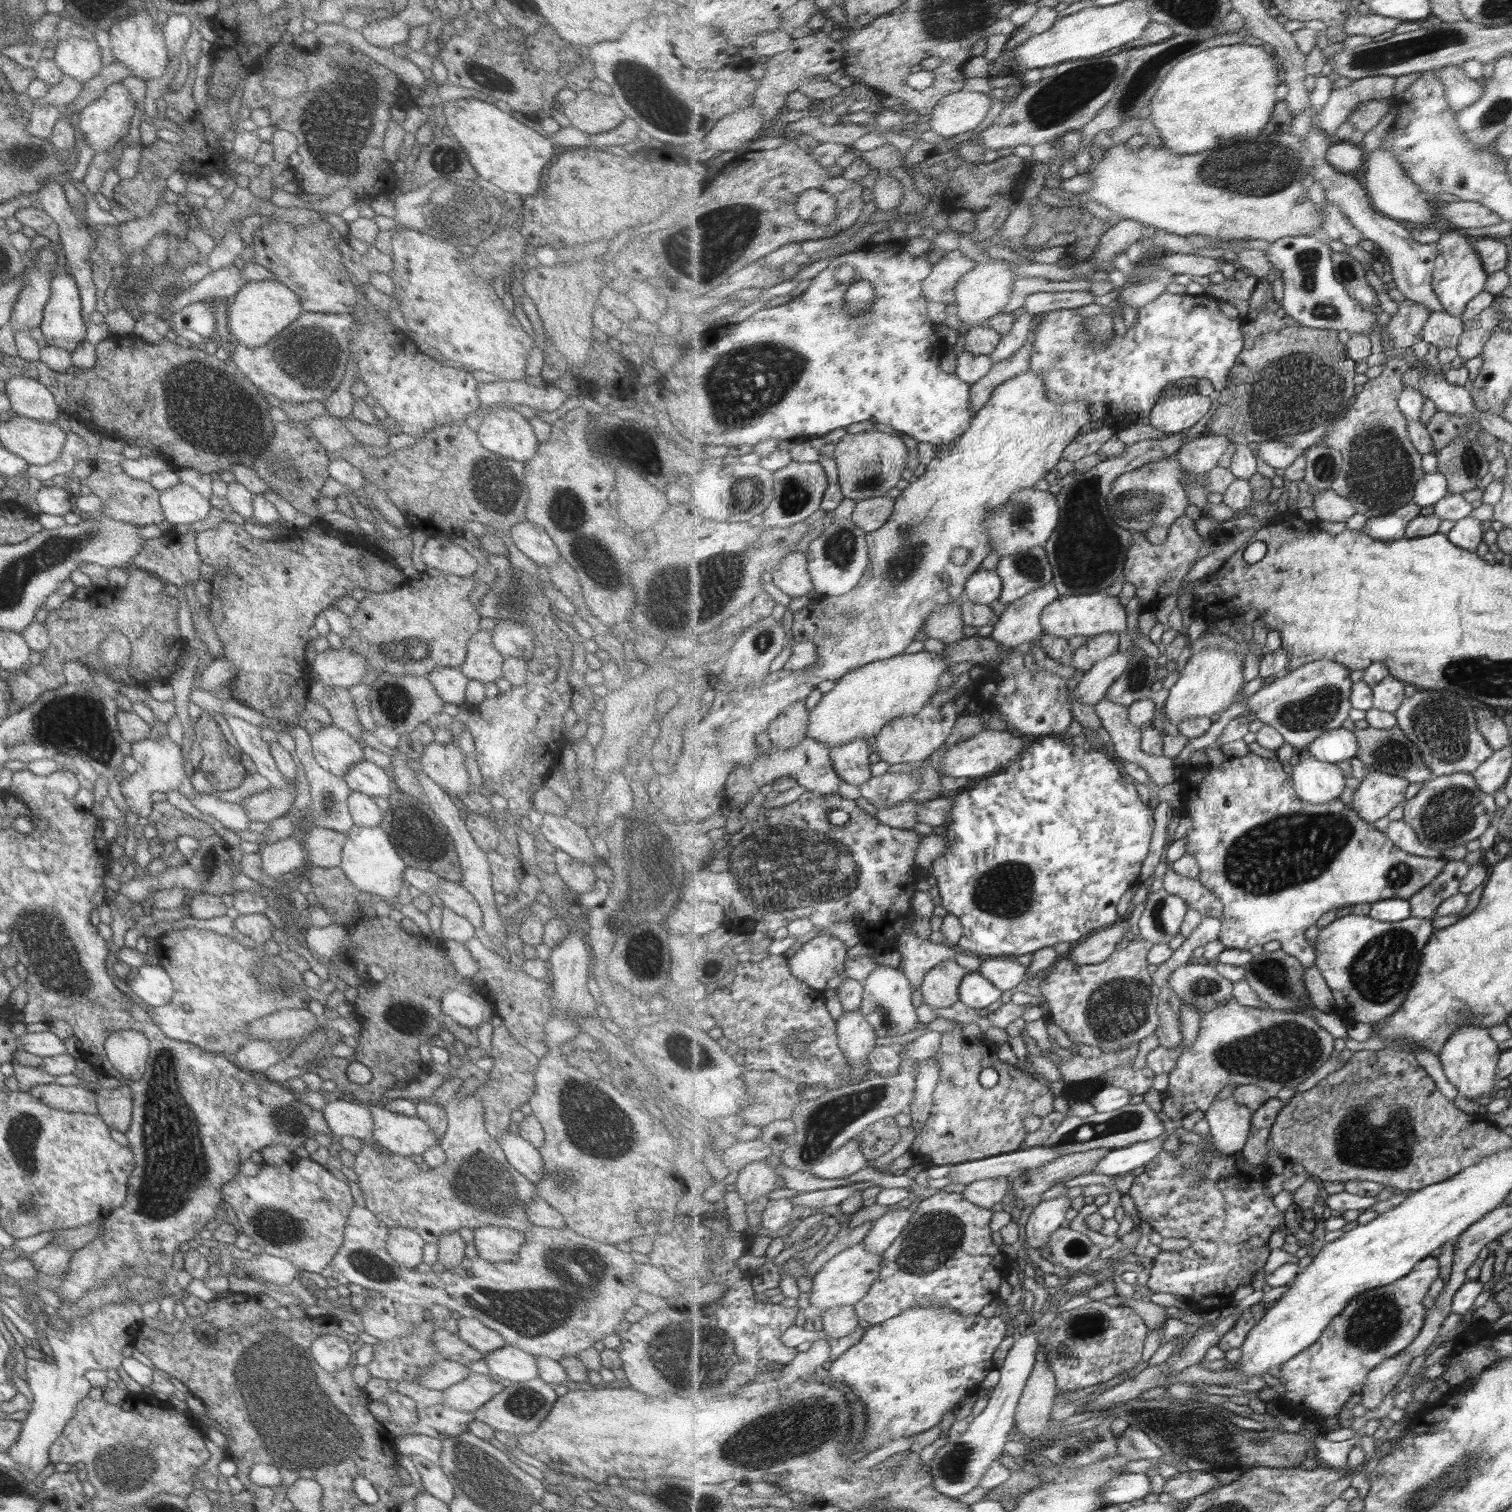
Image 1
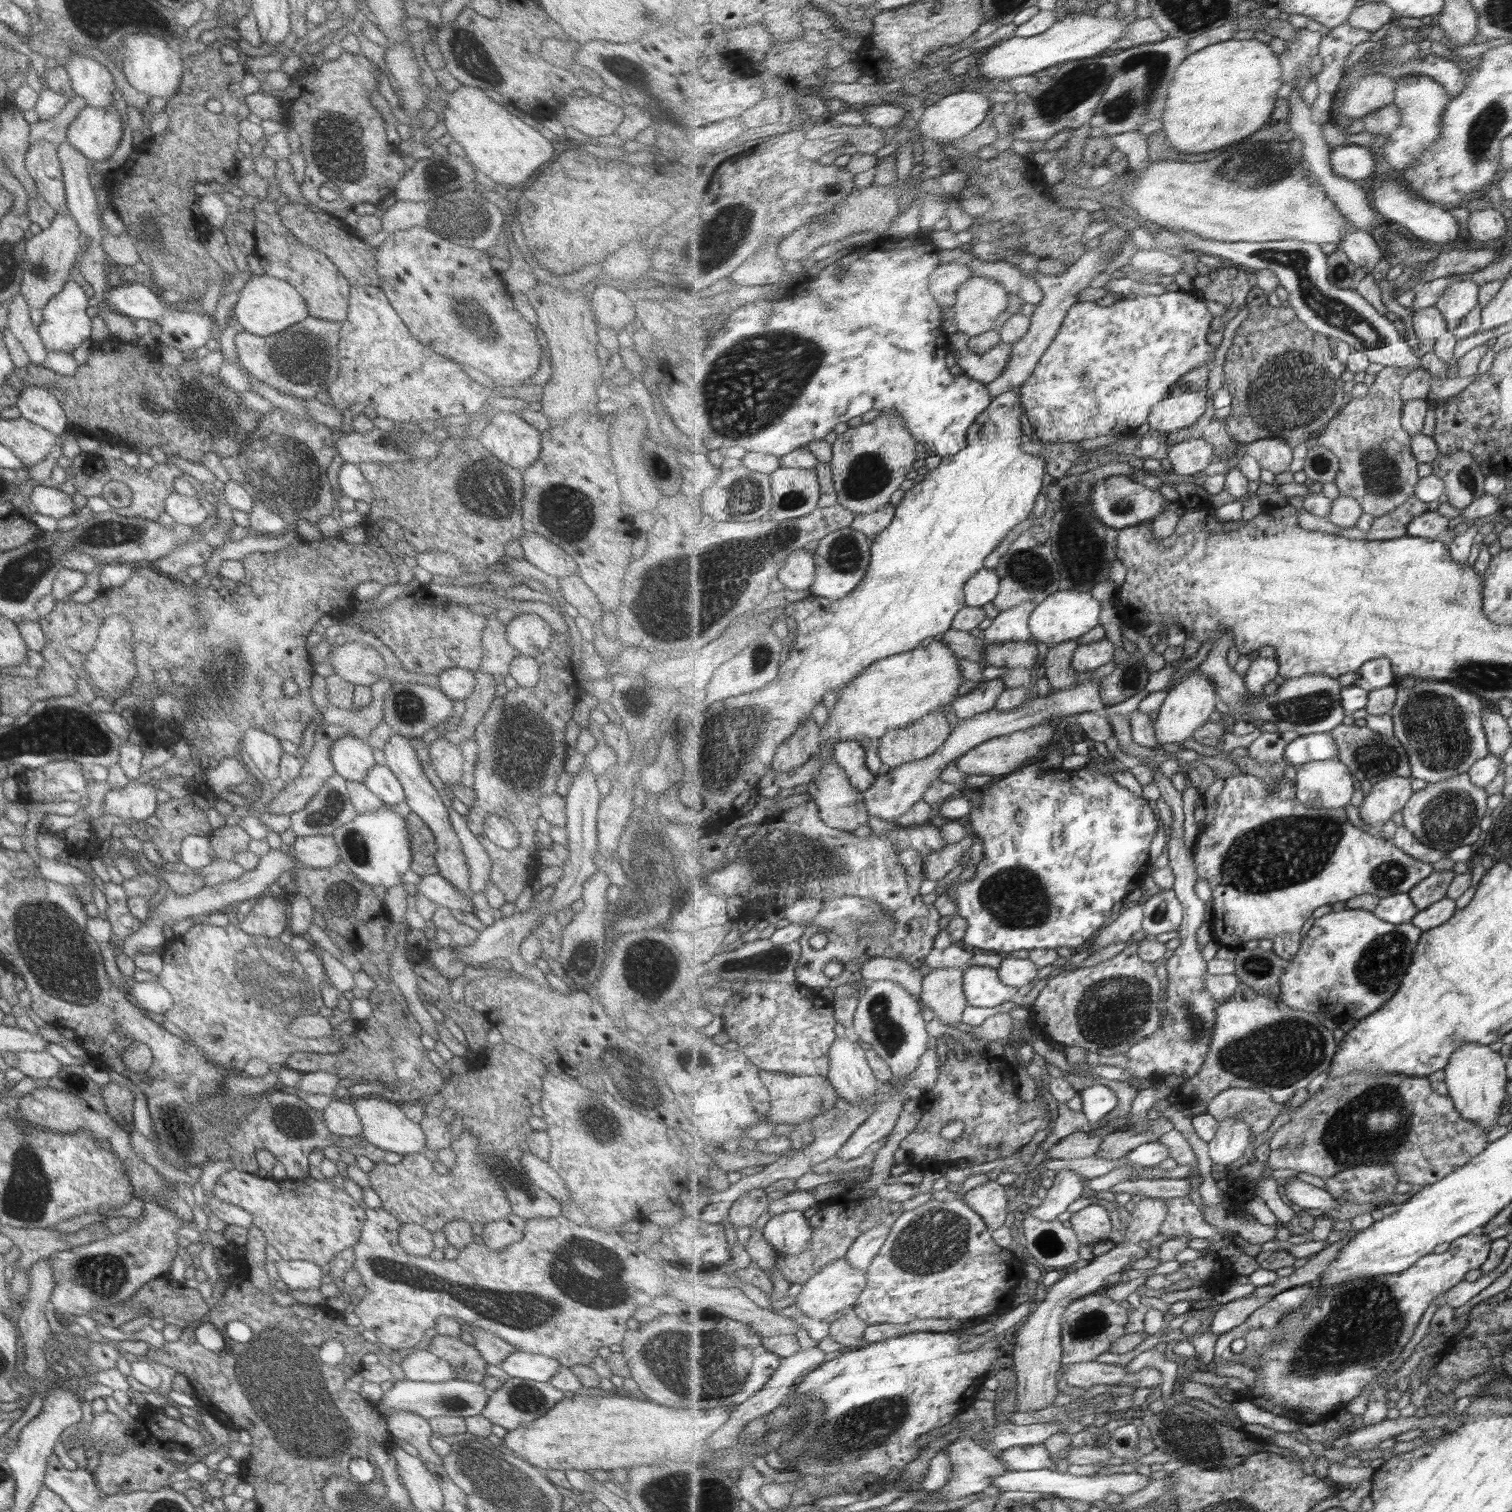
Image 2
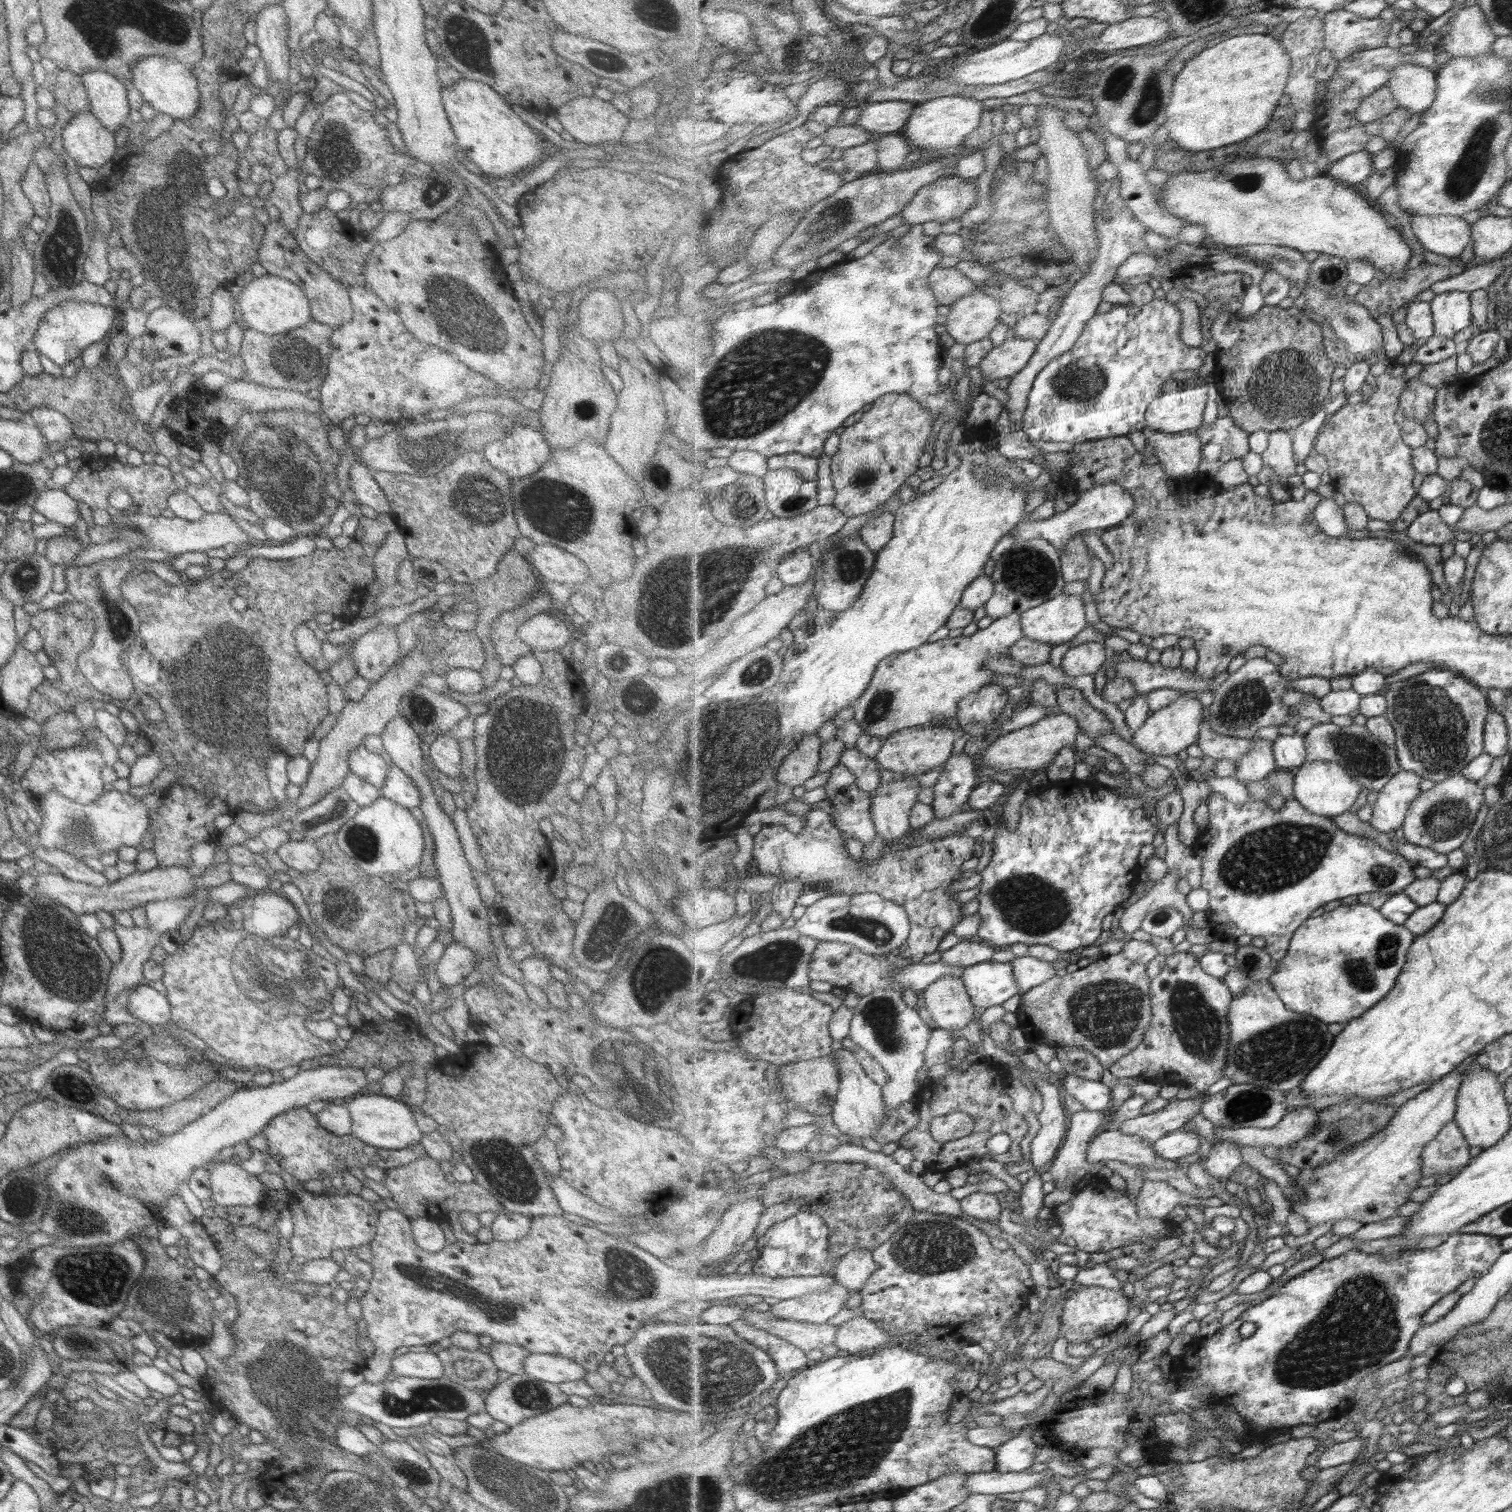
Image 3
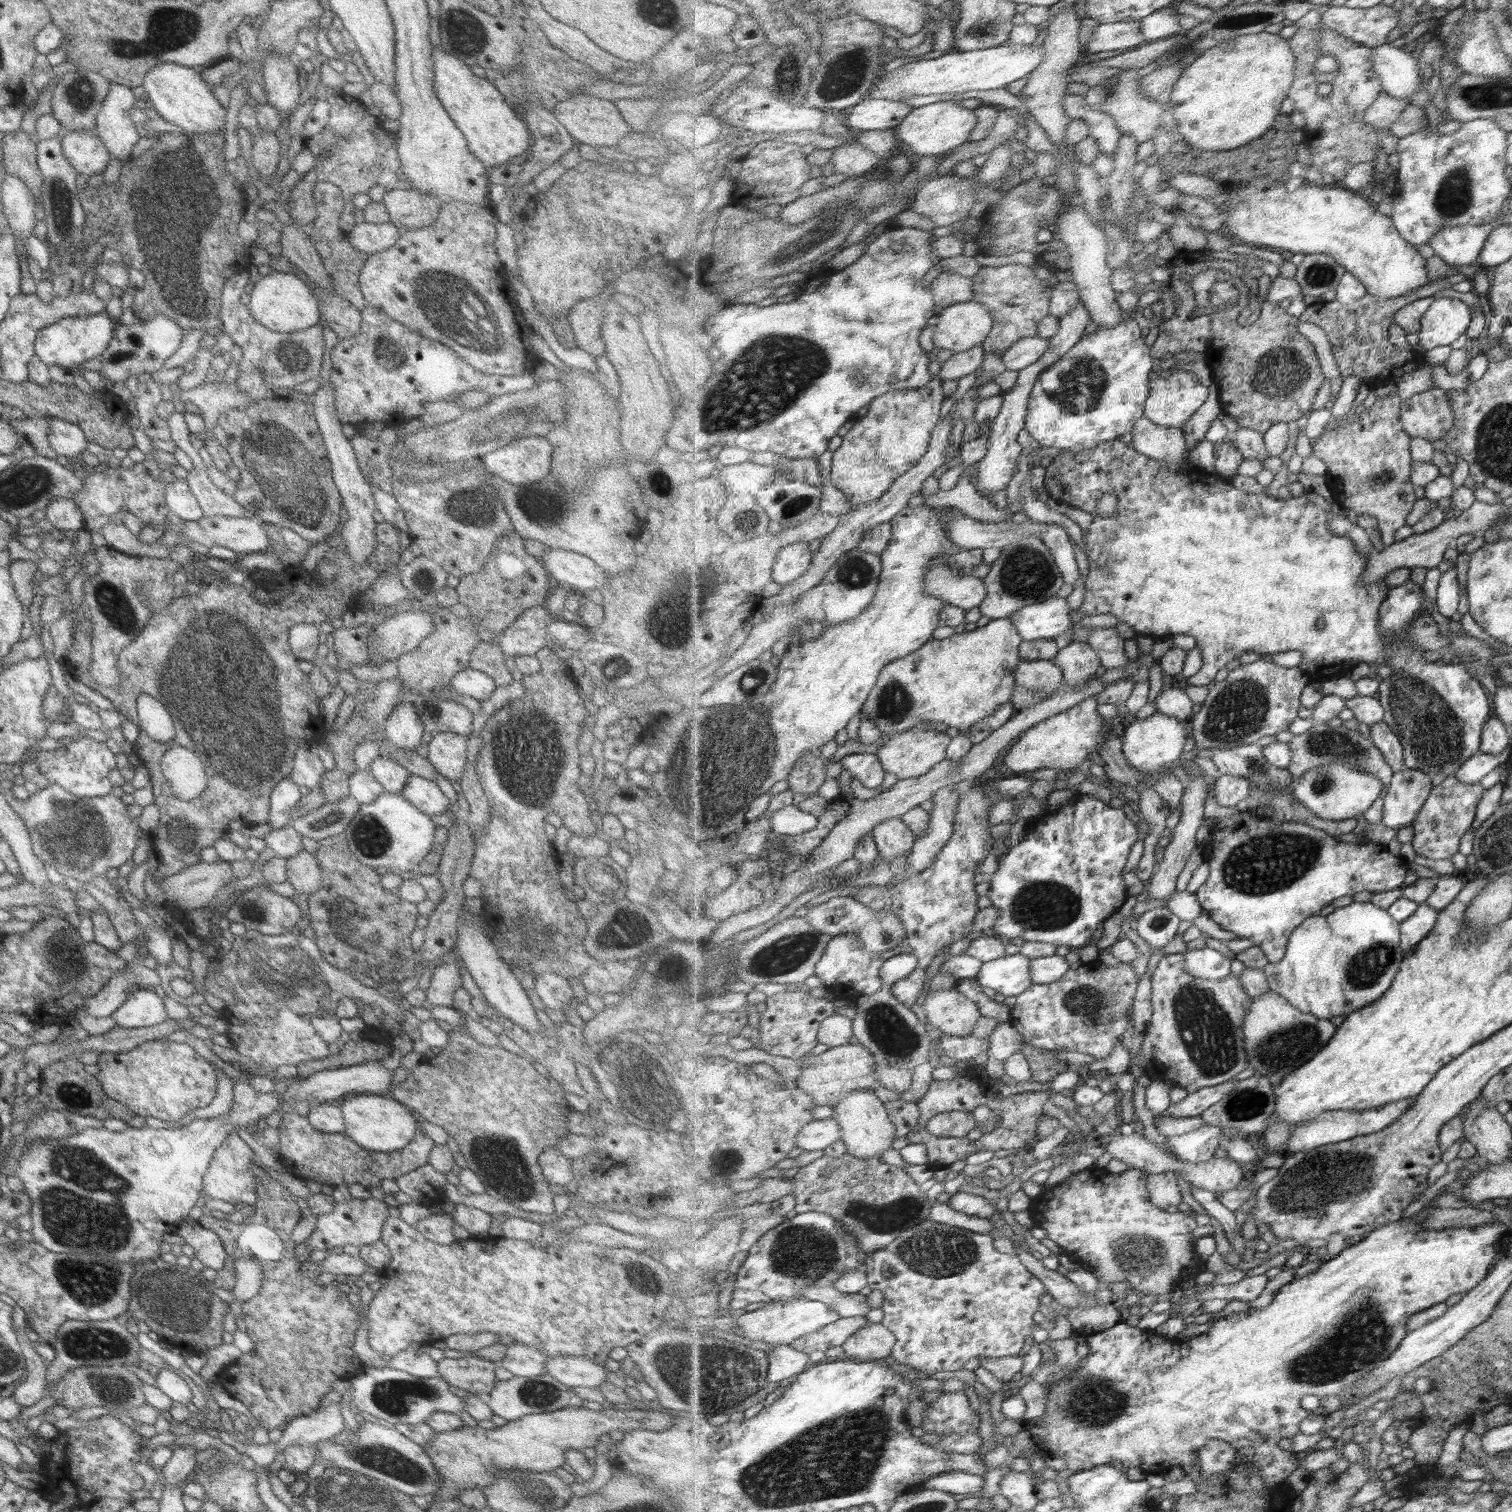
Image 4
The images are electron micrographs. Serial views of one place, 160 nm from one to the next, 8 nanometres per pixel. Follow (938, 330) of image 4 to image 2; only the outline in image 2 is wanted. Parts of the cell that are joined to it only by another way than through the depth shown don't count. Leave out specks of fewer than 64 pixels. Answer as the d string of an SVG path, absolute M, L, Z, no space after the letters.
M973 276L959 287L957 296L950 316L955 330L971 338L995 328L1011 294L1001 282Z

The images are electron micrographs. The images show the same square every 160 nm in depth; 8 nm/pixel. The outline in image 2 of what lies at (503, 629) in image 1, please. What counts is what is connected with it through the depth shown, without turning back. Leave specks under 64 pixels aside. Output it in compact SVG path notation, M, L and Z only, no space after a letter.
M519 614L505 622L507 642L515 647L519 655L533 657L534 654L548 652L552 630L538 615Z

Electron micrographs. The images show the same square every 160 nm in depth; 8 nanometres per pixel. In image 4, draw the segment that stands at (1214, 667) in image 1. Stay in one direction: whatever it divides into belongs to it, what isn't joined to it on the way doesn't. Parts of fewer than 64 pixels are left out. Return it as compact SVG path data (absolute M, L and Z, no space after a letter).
M1158 711L1144 720L1137 720L1122 736L1125 759L1146 776L1161 772L1185 752L1185 740L1191 736L1190 727L1190 720L1171 718Z

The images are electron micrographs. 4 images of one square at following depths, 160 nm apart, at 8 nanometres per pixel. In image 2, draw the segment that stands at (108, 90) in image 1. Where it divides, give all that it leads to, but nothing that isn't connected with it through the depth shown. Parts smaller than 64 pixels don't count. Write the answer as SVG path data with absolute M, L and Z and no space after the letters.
M113 103L106 108L84 106L66 128L66 141L88 162L103 162L121 136L121 118Z

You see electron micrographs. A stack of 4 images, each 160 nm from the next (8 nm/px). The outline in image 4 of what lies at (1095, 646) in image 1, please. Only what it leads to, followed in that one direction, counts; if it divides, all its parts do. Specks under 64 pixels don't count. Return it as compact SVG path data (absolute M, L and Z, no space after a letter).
M1075 641L1060 649L1052 660L1064 673L1064 686L1083 686L1101 674L1104 664L1099 653L1086 641Z

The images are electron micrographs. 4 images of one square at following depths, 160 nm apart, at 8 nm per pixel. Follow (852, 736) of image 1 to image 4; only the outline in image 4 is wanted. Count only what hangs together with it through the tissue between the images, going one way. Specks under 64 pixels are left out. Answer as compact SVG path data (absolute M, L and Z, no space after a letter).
M1010 618L992 619L973 631L955 633L943 640L933 638L921 649L893 661L883 669L862 713L867 714L888 737L904 734L926 722L941 728L953 727L959 732L968 731L971 726L995 714L999 707L1013 701L1013 693L1018 687L1014 673L1022 661L1020 646L1023 641L1022 634Z

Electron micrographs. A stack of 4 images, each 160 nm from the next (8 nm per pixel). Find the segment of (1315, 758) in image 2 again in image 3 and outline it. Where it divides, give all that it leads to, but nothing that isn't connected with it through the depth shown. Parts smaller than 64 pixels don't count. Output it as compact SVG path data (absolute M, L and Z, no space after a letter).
M1295 733L1292 736L1279 736L1275 741L1275 761L1278 768L1294 773L1301 765L1307 763L1305 736Z

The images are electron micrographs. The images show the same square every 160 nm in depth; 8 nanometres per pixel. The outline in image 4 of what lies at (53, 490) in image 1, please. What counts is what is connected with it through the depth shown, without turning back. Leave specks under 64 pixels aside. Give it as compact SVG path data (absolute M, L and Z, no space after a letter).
M69 498L50 500L41 515L58 531L74 534L79 528L83 528L83 517Z

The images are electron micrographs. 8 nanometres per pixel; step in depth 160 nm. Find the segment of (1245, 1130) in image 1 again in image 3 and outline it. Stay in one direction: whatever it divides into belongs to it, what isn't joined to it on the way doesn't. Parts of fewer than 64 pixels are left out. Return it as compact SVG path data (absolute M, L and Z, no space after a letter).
M1225 1140L1211 1147L1210 1156L1204 1162L1204 1166L1215 1179L1225 1178L1227 1180L1244 1164L1239 1143Z

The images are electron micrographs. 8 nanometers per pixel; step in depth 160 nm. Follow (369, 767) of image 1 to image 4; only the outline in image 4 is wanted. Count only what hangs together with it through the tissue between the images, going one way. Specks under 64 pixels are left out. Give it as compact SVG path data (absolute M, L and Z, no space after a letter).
M409 774L403 790L398 794L427 817L443 814L452 808L434 780L416 775Z

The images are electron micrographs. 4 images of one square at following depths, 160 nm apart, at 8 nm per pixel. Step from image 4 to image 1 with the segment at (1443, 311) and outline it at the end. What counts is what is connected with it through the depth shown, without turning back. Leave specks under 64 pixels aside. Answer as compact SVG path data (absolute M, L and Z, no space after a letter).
M1449 232L1440 236L1440 240L1437 242L1440 253L1437 255L1437 261L1435 261L1432 286L1440 298L1444 310L1457 317L1464 314L1464 310L1467 310L1469 302L1473 298L1486 290L1489 274L1485 271L1483 261L1481 261L1481 257L1477 255L1477 251L1473 247L1474 240L1475 238L1465 234L1461 236L1457 232Z

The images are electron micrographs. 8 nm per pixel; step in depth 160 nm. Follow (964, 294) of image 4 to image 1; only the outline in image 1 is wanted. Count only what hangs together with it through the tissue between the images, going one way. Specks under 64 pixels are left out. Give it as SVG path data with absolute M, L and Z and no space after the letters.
M955 250L945 255L934 264L934 270L927 281L923 283L923 290L929 301L955 304L956 286L959 280L975 269L975 260L961 255L961 250Z

